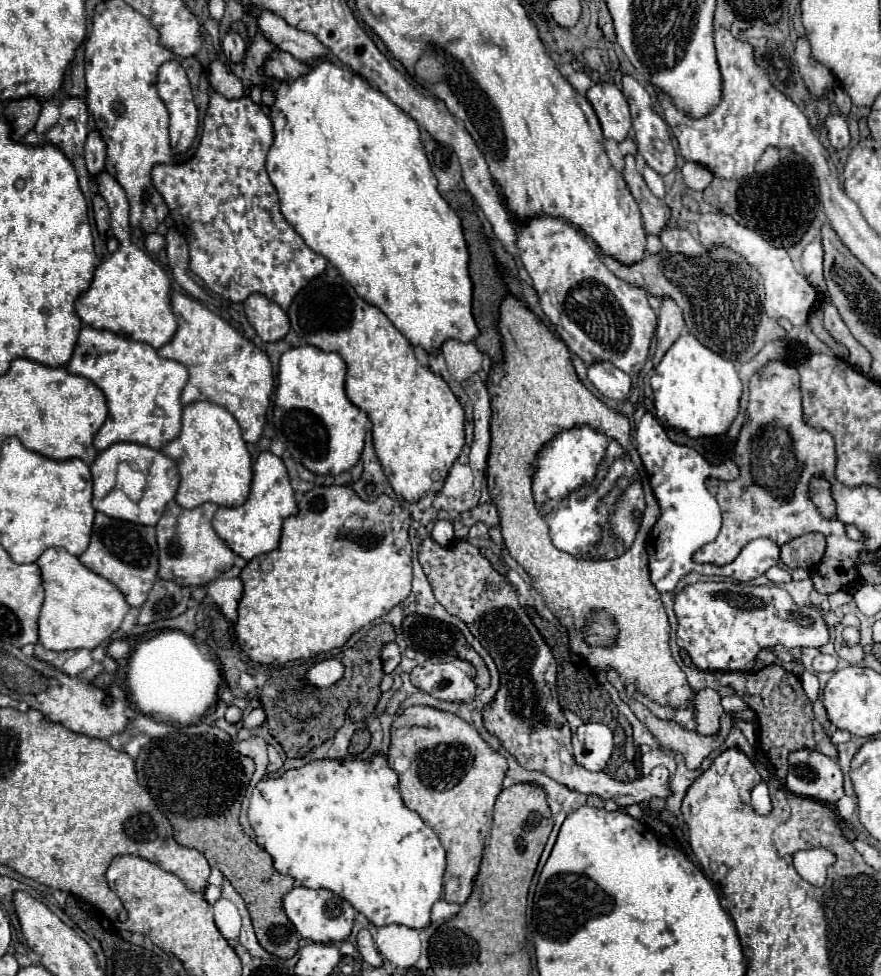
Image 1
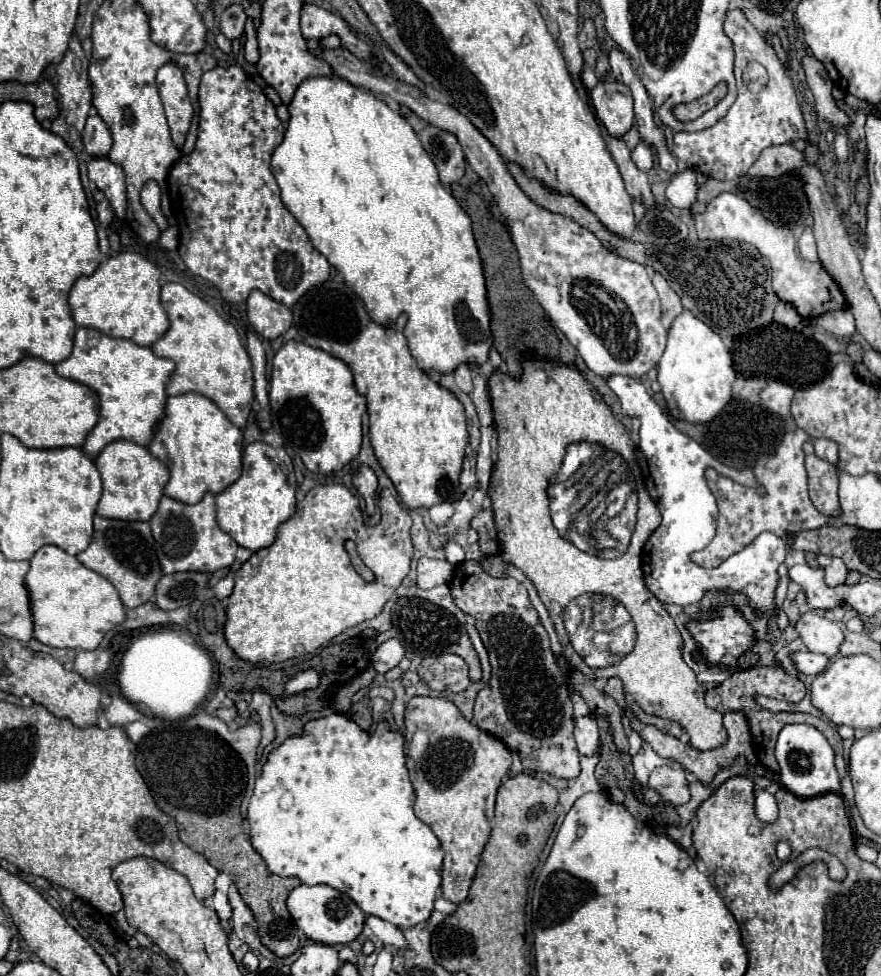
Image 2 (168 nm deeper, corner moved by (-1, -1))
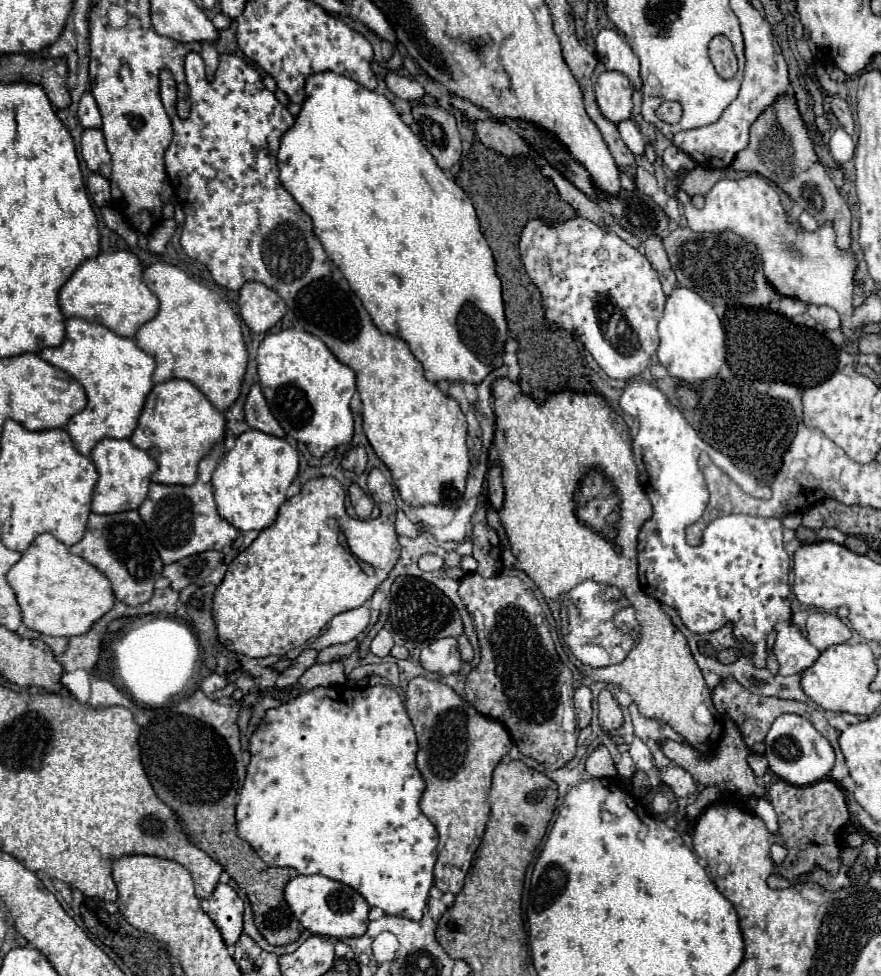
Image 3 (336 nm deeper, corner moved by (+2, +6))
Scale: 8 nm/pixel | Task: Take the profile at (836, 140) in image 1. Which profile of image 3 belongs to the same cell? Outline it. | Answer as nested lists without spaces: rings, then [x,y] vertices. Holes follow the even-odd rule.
[[[836,128],[836,132],[830,138],[828,148],[838,164],[844,164],[844,162],[852,160],[852,156],[854,156],[854,140],[850,134],[844,132],[844,128]]]

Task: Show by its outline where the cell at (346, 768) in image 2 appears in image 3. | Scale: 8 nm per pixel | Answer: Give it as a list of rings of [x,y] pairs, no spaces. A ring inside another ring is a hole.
[[[332,686],[332,688],[314,688],[312,692],[304,692],[290,700],[288,704],[280,704],[274,710],[266,712],[264,722],[250,738],[250,764],[244,788],[240,790],[240,802],[236,806],[236,824],[238,836],[244,838],[256,854],[268,866],[290,866],[296,868],[300,874],[324,874],[332,880],[338,880],[356,892],[360,892],[370,906],[382,908],[388,916],[402,916],[410,920],[420,920],[422,912],[428,902],[428,890],[434,884],[434,864],[436,864],[436,846],[438,846],[438,832],[432,822],[422,814],[418,800],[424,792],[424,780],[416,768],[416,734],[412,722],[406,714],[406,708],[388,686],[368,686],[364,690],[352,690],[346,686]]]

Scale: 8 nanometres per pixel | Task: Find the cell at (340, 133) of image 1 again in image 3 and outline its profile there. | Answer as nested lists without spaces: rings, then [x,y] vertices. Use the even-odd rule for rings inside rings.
[[[318,72],[306,78],[304,84],[304,102],[302,110],[296,116],[296,122],[292,128],[288,128],[280,140],[278,150],[278,168],[280,168],[280,182],[282,186],[292,194],[292,198],[300,204],[300,208],[312,218],[314,222],[314,234],[322,242],[326,254],[332,258],[332,262],[342,270],[344,278],[350,282],[350,288],[356,292],[356,296],[362,300],[364,308],[372,316],[374,324],[384,334],[400,336],[408,342],[412,354],[422,362],[426,378],[430,382],[446,380],[446,382],[472,382],[478,384],[486,378],[486,374],[498,366],[502,366],[502,354],[504,354],[504,338],[508,334],[506,320],[504,320],[504,306],[500,296],[500,280],[494,270],[492,252],[488,248],[488,242],[484,240],[478,218],[474,212],[474,206],[470,198],[454,184],[450,182],[444,172],[438,168],[434,156],[420,144],[418,136],[404,124],[400,114],[392,108],[390,100],[386,96],[380,96],[372,90],[366,90],[358,82],[340,76],[336,72]]]

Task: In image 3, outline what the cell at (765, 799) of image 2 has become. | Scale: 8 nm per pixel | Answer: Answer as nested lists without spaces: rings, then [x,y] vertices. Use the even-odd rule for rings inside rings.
[[[764,796],[756,798],[756,804],[754,804],[752,810],[754,810],[754,814],[758,814],[758,816],[766,822],[766,828],[768,828],[770,832],[776,832],[776,830],[778,830],[776,812],[774,812],[774,808],[772,808],[772,804],[770,804],[768,798],[764,798]]]

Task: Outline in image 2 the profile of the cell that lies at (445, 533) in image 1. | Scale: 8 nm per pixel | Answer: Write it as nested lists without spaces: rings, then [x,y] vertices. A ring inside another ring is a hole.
[[[447,543],[445,545],[445,555],[447,555],[447,561],[453,563],[453,565],[461,565],[465,561],[463,547],[459,547],[457,543]]]

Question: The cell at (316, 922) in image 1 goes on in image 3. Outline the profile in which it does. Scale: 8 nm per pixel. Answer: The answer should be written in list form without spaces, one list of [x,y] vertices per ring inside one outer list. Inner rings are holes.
[[[320,874],[296,876],[288,882],[284,896],[296,920],[312,934],[330,938],[348,938],[348,936],[362,936],[368,928],[368,910],[370,910],[368,902],[350,886],[330,880],[326,876]]]

